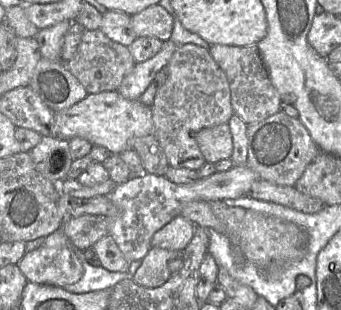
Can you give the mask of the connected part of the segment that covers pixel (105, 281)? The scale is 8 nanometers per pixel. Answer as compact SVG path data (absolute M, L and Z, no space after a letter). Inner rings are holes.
M77 251L77 254L82 262L84 274L78 282L63 287L70 293L81 294L95 290L111 289L118 282L131 277L128 272L114 272L102 266L91 265L85 259L83 251Z

